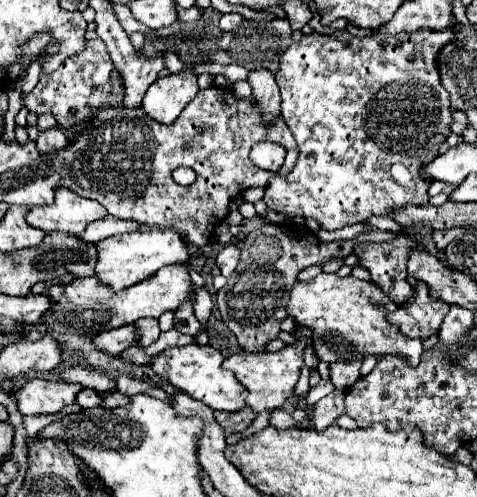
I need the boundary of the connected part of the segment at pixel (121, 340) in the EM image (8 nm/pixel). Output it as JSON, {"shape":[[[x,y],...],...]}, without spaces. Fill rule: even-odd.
{"shape":[[[122,326],[122,328],[110,330],[110,332],[102,332],[94,338],[94,344],[98,350],[116,356],[136,342],[134,332],[130,332],[130,330],[134,330],[134,326]]]}

